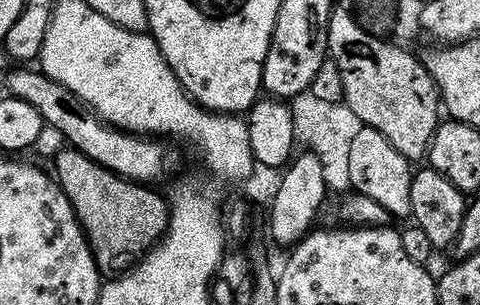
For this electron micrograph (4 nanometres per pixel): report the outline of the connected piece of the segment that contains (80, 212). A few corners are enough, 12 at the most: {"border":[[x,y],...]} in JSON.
{"border":[[70,147],[54,176],[104,278],[167,232],[169,201]]}

